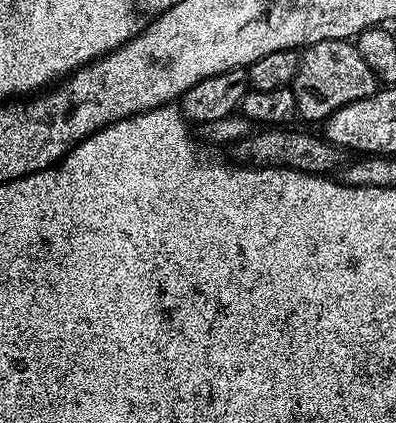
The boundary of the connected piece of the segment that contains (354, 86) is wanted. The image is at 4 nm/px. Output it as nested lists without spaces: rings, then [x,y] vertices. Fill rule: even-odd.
[[[322,40],[302,49],[297,74],[290,82],[290,90],[295,99],[295,110],[307,120],[326,121],[341,106],[369,98],[377,90],[373,70],[357,54],[351,40]]]

